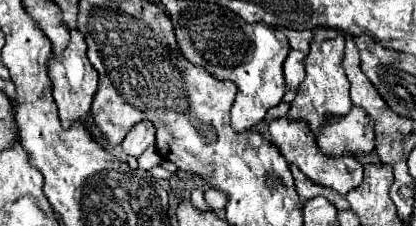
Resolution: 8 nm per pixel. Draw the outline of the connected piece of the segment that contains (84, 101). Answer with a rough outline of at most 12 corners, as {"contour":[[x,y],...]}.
{"contour":[[82,32],[46,64],[64,128],[86,122],[98,72]]}

